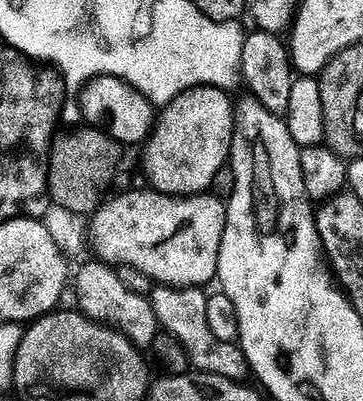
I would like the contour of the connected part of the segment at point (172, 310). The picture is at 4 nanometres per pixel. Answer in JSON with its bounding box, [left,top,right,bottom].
[149,286,248,381]

